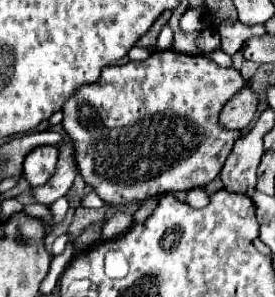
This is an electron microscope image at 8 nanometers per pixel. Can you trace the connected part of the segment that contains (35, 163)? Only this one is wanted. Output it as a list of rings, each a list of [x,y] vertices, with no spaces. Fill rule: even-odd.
[[[41,145],[27,153],[23,163],[23,177],[31,183],[31,187],[39,187],[51,179],[57,165],[57,147]]]

